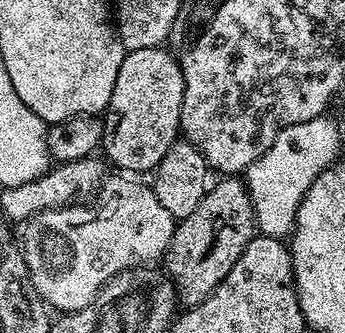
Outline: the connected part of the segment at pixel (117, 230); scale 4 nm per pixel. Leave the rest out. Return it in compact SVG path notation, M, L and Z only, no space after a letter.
M111 175L104 176L101 184L98 186L97 192L94 194L94 197L96 197L95 202L93 202L92 205L70 203L59 209L45 209L40 213L33 214L33 216L31 216L22 226L23 239L21 238L21 248L23 250L25 263L28 265L30 288L34 290L34 292L38 294L52 310L59 309L58 311L62 311L63 313L79 312L79 310L86 307L86 305L90 305L94 297L98 295L100 289L102 289L111 278L117 276L121 271L133 269L139 266L150 266L152 263L158 262L155 260L157 260L158 257L160 260L160 258L162 258L167 252L169 243L173 239L173 231L177 224L176 218L171 217L169 211L165 211L165 207L161 207L161 203L157 203L157 195L150 184L142 185L142 183L139 182L142 180L132 179L127 175L115 176L119 177L111 177Z

